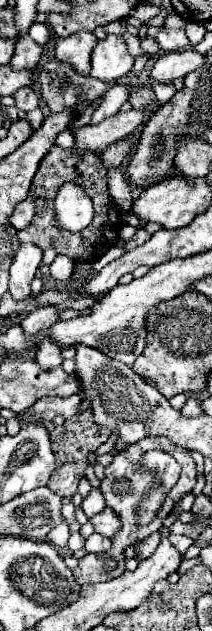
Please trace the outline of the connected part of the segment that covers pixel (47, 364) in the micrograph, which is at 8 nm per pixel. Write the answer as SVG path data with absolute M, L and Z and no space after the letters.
M39 344L39 352L37 352L35 360L43 370L53 370L53 368L61 366L61 362L63 362L61 348L57 344Z

